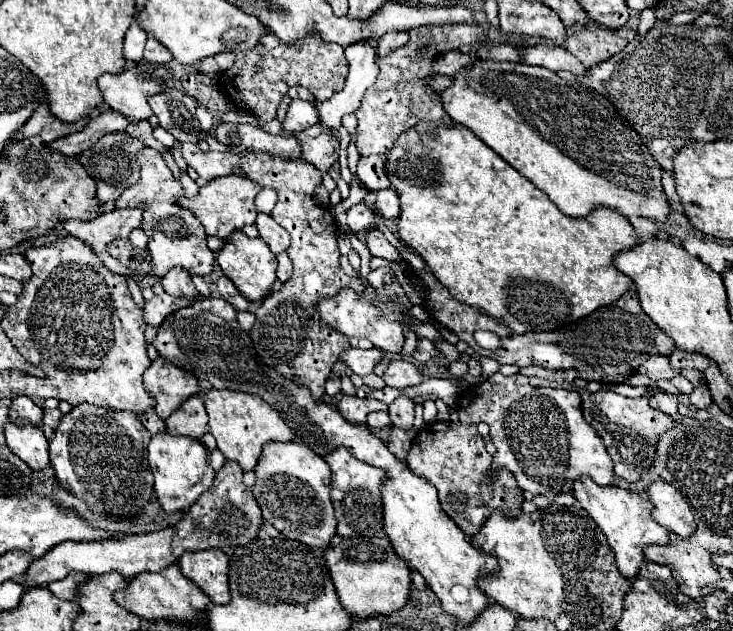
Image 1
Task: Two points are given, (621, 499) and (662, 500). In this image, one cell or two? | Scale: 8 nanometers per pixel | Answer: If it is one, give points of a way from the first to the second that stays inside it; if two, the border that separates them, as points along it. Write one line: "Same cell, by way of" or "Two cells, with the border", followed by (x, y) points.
Two cells, with the border (646, 492), (649, 501), (653, 503), (651, 513), (653, 519), (659, 525), (668, 529), (672, 535)

